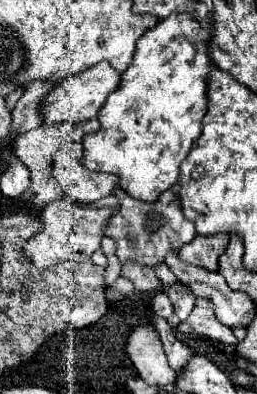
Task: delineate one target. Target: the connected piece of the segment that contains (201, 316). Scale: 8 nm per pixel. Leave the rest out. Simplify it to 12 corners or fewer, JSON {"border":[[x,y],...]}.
{"border":[[197,299],[181,333],[197,333],[225,345],[237,339],[215,317],[211,299]]}

